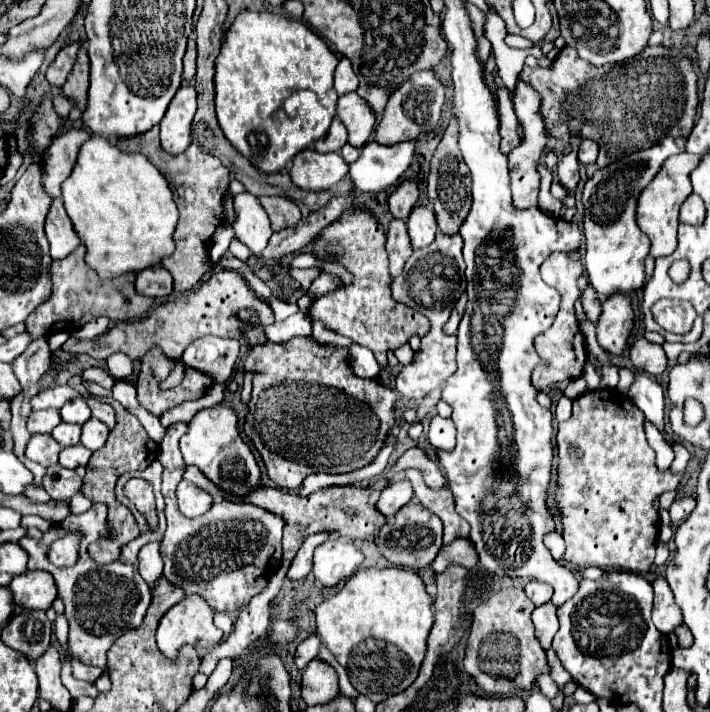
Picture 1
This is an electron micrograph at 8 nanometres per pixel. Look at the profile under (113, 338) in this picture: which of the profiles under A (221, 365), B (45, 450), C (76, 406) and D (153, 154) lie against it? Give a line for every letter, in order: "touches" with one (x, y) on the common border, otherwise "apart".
A: touches (201, 337)
B: apart
C: apart
D: touches (196, 285)

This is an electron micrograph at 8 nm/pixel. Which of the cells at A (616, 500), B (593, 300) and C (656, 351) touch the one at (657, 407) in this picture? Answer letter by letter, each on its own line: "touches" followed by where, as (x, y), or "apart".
A: touches (637, 405)
B: apart
C: touches (648, 374)

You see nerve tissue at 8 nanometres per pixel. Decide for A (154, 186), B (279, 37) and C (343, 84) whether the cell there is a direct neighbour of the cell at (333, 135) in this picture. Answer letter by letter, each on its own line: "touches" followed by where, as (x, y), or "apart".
A: apart
B: touches (326, 132)
C: apart

